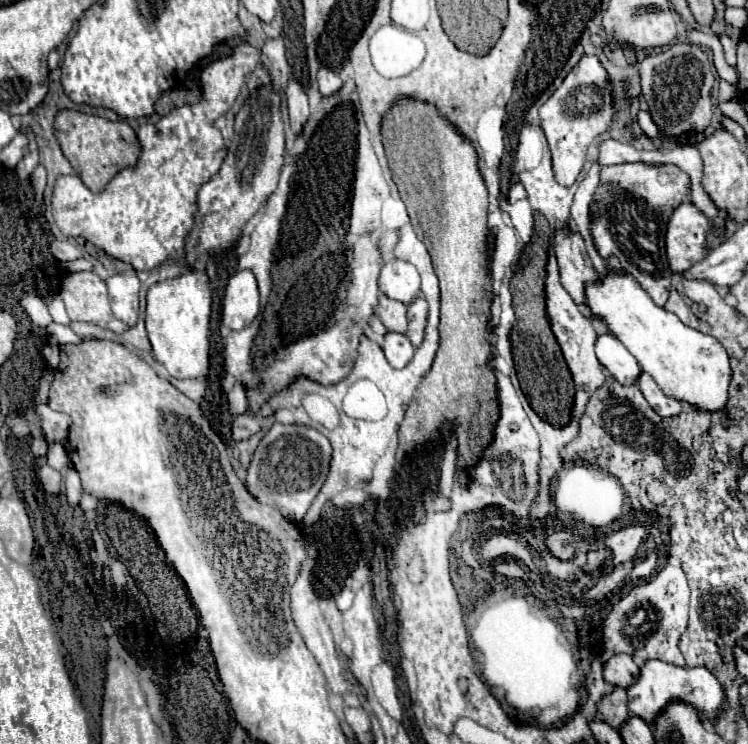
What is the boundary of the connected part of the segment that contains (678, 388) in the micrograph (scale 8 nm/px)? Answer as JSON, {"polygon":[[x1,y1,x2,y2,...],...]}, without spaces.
{"polygon":[[614,255,606,259,606,269,608,271,604,277,600,277,598,281,586,283,586,289,584,289,592,313,600,317,602,323,608,327,608,331,624,343,624,347,642,365,642,371,650,373,664,393,680,401,688,401,690,405,696,405,698,409,708,409,708,411,724,409,724,401,728,401,728,381,730,381,732,369,730,369,730,357,720,345,720,341,692,327,686,327,674,313,668,313,666,309,654,305,650,295,640,287,640,283,628,271,622,269,620,261]]}

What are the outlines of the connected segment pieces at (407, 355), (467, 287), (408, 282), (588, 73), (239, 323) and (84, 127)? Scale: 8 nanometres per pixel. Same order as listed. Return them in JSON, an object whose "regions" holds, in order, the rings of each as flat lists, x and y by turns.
{"regions":[[[388,331,382,337,382,349,384,349,388,363,396,369,402,369,414,355,414,347,408,341,408,337,402,333,394,333,394,331]],[[400,101,400,105,396,105,396,109,392,109,392,113,388,113,388,117,384,119,384,125,382,125,382,135,384,135,384,147,386,147,386,157,388,157,388,165,392,169,392,177,394,177,394,183,398,185,398,191,400,191,400,197,402,201,406,203,406,209,408,209,408,215,412,219,412,227,418,235,418,239,422,243,426,243,426,249,432,257,432,267,434,267,434,273,440,281,440,325,438,325,438,331,440,331,440,345,438,345,438,351,436,351,436,357,432,361,432,367,430,371,424,375,424,379,420,381,412,401,410,401,410,407,406,411,406,417,402,421,402,427,400,427,400,447,398,447,398,453,396,453,396,459,398,463,402,463,404,459,404,453,416,449,420,443,428,443,428,441,434,441,440,437,440,431,448,433,450,431,450,425,456,427,456,437,458,437,458,455,460,455,460,465,462,467,468,467,468,465,474,465,478,459,480,459,480,453,484,451,484,447,488,445,488,441,492,441,492,429,496,425,496,417,498,417,498,405,496,405,496,379,494,379,494,373,492,373,492,367,488,365,488,359,490,359,490,337,492,337,492,331,486,327,488,325,488,319,490,319,490,303,492,303,492,275,488,273,488,253,486,253,486,233,488,233,488,225,486,225,486,217,488,217,488,191,486,191,486,185,484,185,484,179,478,171,478,161,476,161,476,151,472,149,472,145,468,145,468,141,464,141,464,137,460,137,452,125,448,125,448,121,444,121,444,117,440,117,440,113,436,113,436,109,432,109,432,105,416,105,416,101]],[[390,259,380,271,378,287,384,295,408,305,412,297,420,295,420,275,412,263,402,259]],[[584,55,578,65,566,75,562,85,540,107,540,125,552,151,552,163,556,181,560,185,572,185,586,161,588,145,602,133,606,133,616,121,612,109,612,81,596,55]],[[244,269,228,279,222,307,222,323,230,329,244,329,260,311,258,283,252,271]],[[62,109,54,119,54,135,64,157,76,169,84,185,98,193,124,167,134,165,140,155,140,143,134,129,126,121,108,121,98,115,88,115,74,109]]]}

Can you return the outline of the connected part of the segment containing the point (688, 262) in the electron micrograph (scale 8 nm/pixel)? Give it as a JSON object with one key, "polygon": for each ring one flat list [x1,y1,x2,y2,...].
{"polygon":[[686,201,674,209,666,231,666,255,674,273,690,269,708,255,708,233,710,221,694,203]]}

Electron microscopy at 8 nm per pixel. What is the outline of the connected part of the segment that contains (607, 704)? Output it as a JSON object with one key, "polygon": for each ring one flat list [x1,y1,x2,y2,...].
{"polygon":[[614,687,612,693,604,695,604,697,598,701,598,713,604,715,602,719,604,719,608,725,618,727,620,721,624,721,624,717,628,717,626,689]]}

